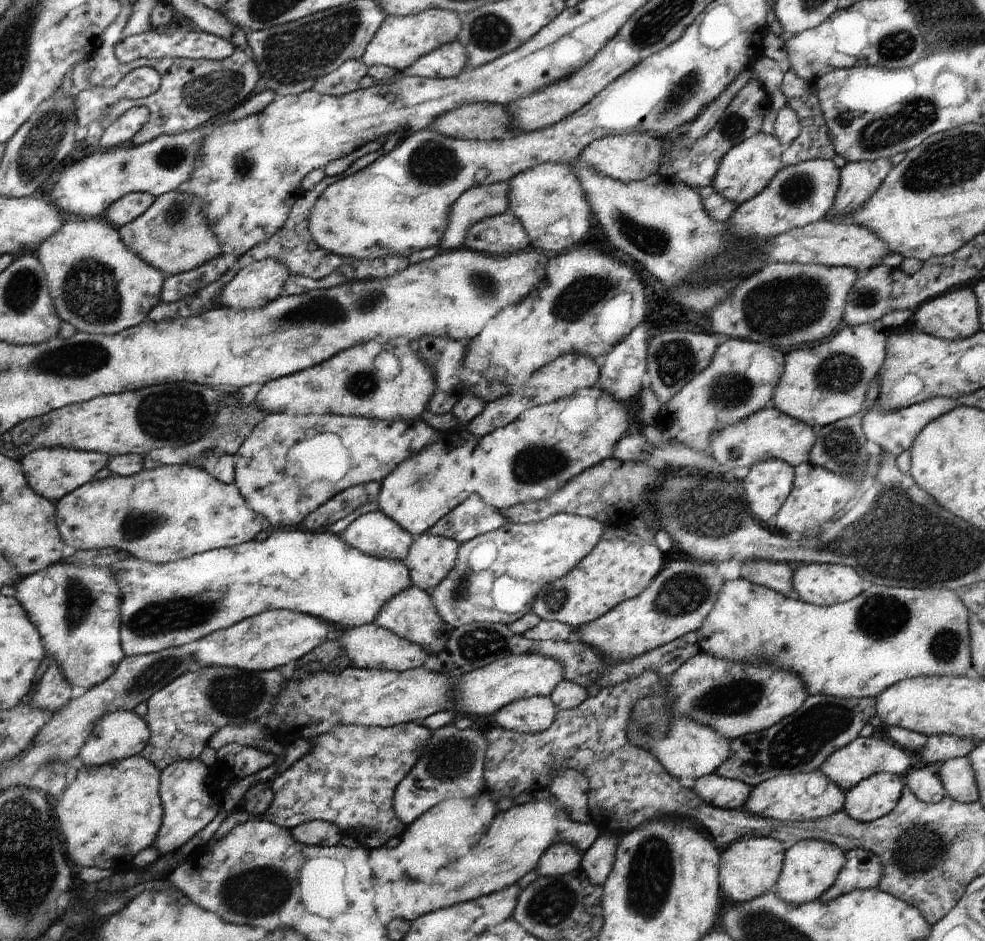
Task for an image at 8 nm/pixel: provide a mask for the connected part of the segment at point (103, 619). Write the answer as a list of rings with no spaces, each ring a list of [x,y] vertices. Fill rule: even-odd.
[[[54,563],[43,569],[14,584],[16,600],[38,629],[46,655],[53,658],[53,664],[60,668],[66,682],[74,688],[94,688],[110,678],[125,657],[121,647],[120,604],[111,610],[104,610],[98,604],[102,594],[112,594],[121,600],[121,586],[108,567],[79,568],[74,564]],[[43,578],[48,582],[52,580],[52,594],[45,594],[40,589]]]

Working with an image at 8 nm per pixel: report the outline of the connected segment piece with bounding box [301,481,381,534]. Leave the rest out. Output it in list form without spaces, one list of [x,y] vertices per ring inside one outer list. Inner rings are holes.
[[[376,481],[347,488],[311,512],[301,523],[312,532],[330,531],[339,534],[360,515],[379,511],[377,500],[380,489],[381,483]]]

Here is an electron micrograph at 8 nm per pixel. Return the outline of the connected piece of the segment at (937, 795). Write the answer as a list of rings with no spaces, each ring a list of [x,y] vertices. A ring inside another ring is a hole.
[[[928,765],[905,774],[904,783],[918,800],[926,804],[937,803],[947,795],[940,777]]]

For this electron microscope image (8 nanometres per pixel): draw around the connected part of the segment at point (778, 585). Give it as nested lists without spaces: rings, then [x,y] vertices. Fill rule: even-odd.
[[[746,560],[741,564],[741,578],[762,585],[785,596],[794,596],[792,589],[793,565],[770,560]]]

